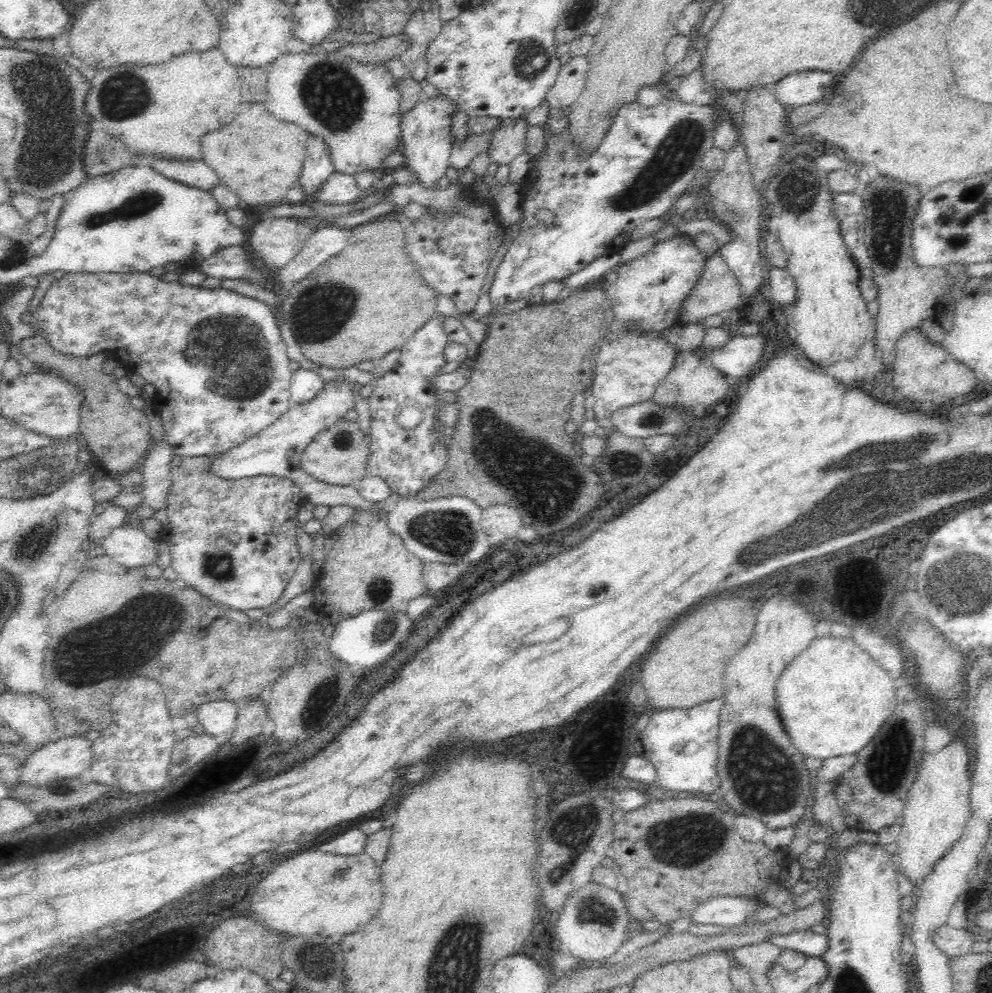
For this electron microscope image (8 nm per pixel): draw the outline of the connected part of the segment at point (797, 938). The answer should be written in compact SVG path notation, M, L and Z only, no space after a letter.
M811 929L797 930L790 934L772 934L764 941L770 941L783 949L793 949L808 957L819 957L828 947L826 936L816 934Z

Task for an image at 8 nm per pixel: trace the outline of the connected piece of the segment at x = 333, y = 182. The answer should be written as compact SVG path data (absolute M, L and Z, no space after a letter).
M335 171L319 186L313 200L323 204L346 204L362 198L354 175Z

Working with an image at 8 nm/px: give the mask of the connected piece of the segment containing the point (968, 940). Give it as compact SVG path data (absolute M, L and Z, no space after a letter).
M942 925L934 933L934 944L949 958L961 957L973 951L974 936L966 929Z

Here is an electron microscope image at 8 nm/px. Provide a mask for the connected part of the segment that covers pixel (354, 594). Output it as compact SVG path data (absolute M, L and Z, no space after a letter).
M356 509L354 516L347 523L329 534L329 537L334 538L334 545L325 555L323 568L312 584L310 591L314 595L314 603L311 609L319 614L338 613L344 619L365 610L406 612L408 602L424 594L427 588L422 578L423 561L408 552L402 539L388 529L386 514L386 510L380 514Z

